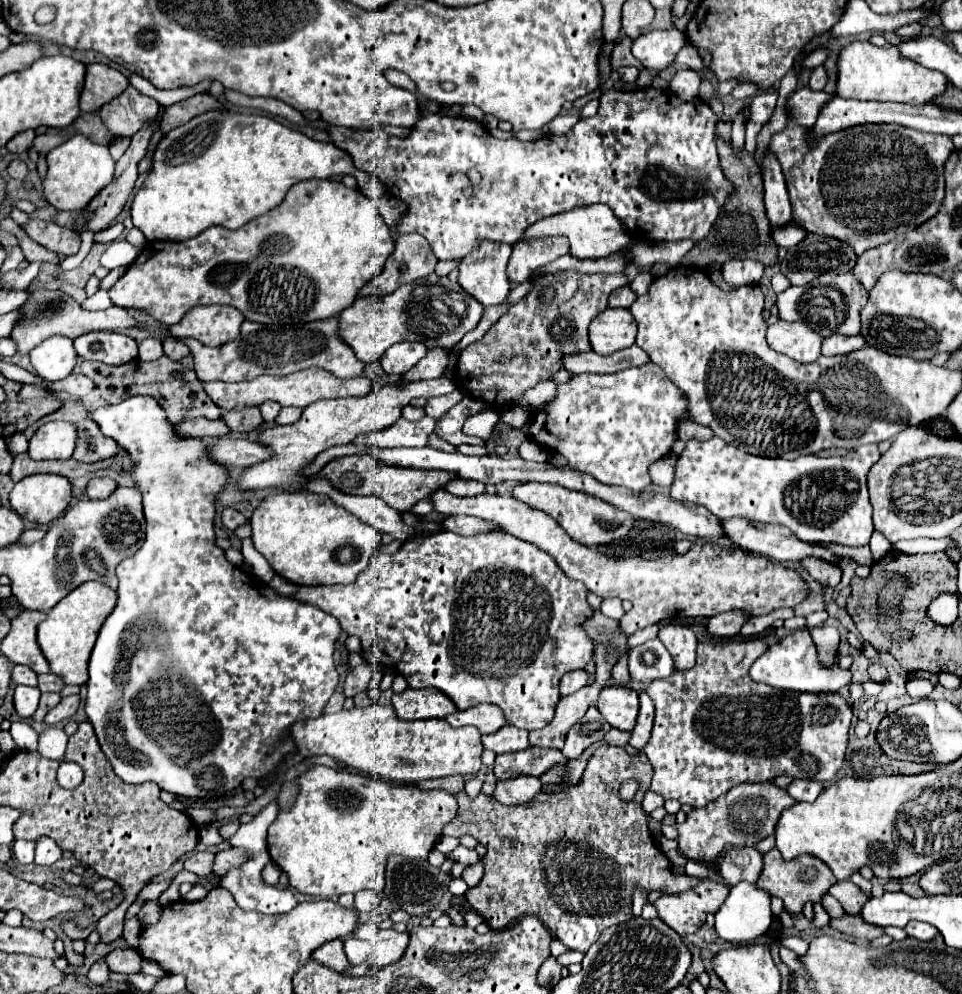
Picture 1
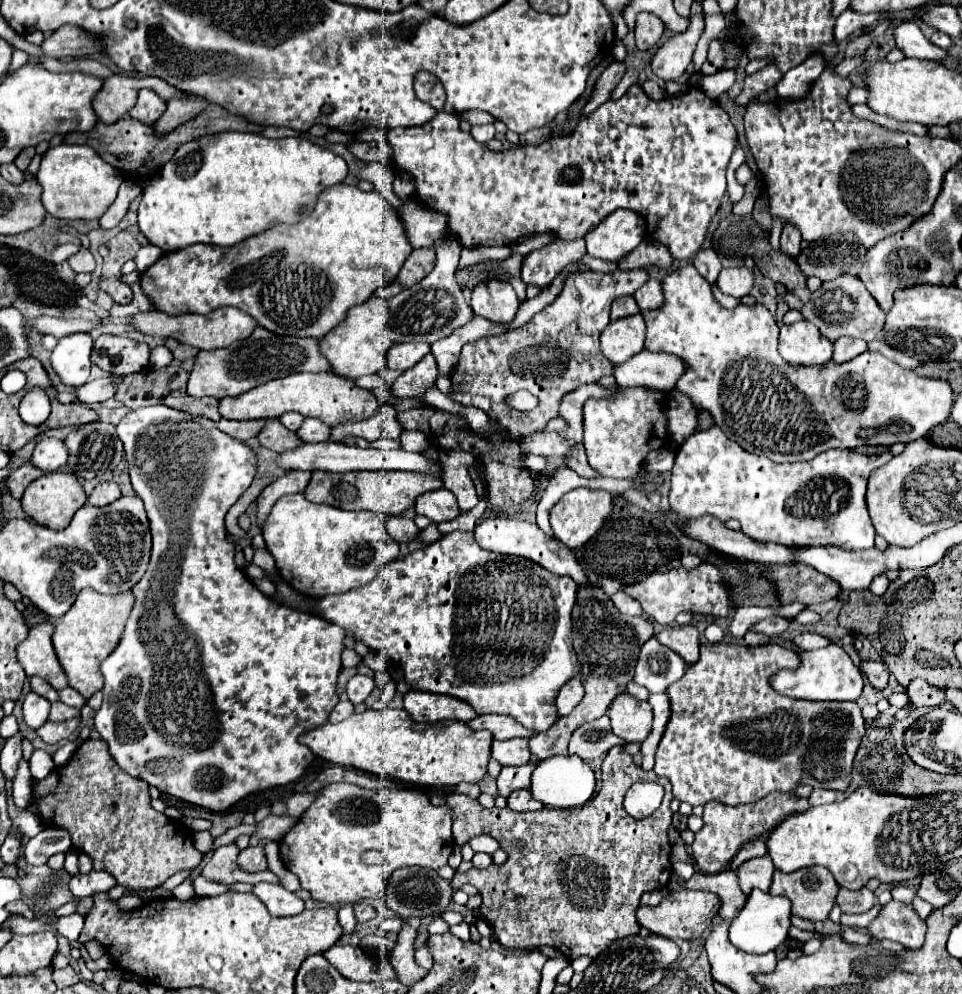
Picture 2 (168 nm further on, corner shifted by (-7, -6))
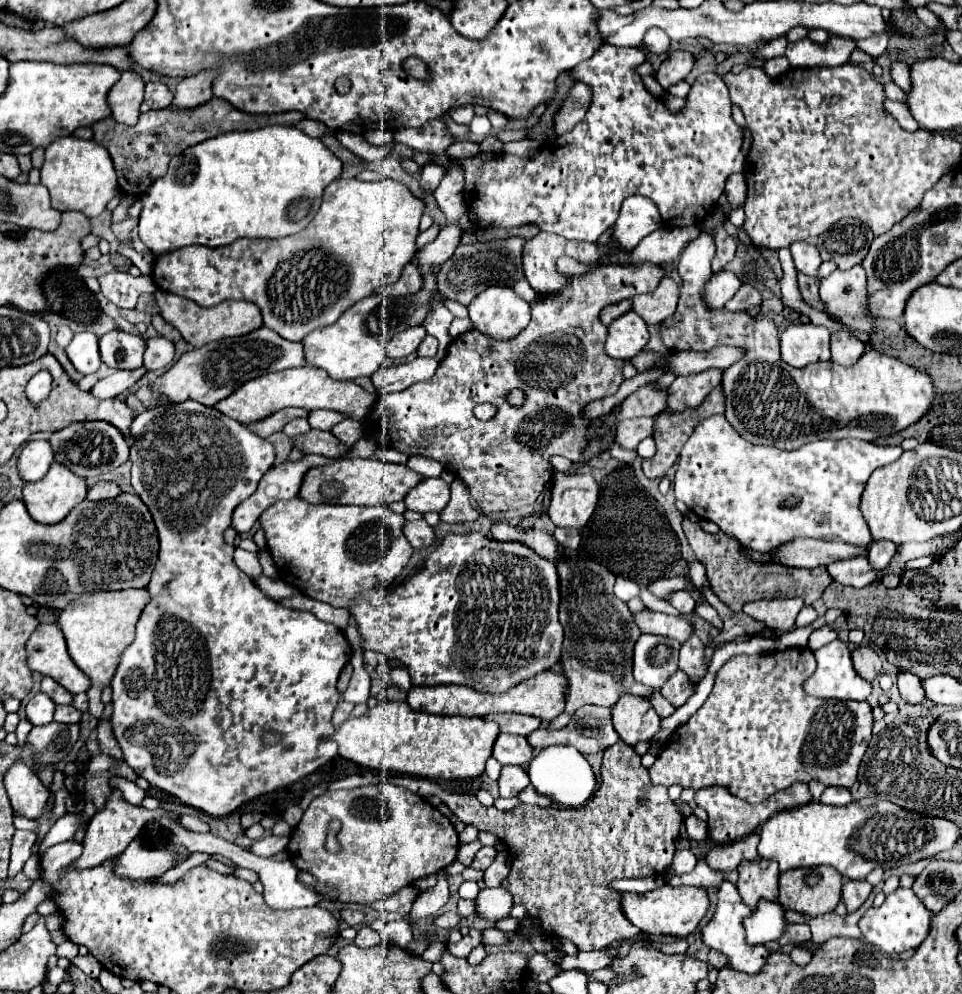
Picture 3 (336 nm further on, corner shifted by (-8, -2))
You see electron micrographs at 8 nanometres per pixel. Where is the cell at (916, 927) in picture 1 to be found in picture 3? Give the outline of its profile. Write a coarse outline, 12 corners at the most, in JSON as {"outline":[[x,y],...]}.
{"outline":[[898,887],[870,907],[866,941],[898,955],[916,949],[932,913],[912,889]]}

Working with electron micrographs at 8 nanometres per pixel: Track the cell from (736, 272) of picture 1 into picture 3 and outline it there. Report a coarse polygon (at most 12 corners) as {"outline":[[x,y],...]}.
{"outline":[[732,271],[708,281],[708,305],[724,307],[742,281]]}

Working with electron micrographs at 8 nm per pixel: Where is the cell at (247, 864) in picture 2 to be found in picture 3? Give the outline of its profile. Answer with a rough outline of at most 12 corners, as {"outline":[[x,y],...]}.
{"outline":[[276,835],[254,841],[250,851],[258,857],[272,857],[284,851],[288,837]]}

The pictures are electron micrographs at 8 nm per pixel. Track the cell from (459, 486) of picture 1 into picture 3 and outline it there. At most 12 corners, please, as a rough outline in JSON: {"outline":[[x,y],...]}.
{"outline":[[454,479],[450,503],[442,521],[474,521],[480,511],[472,505],[468,487]]}

